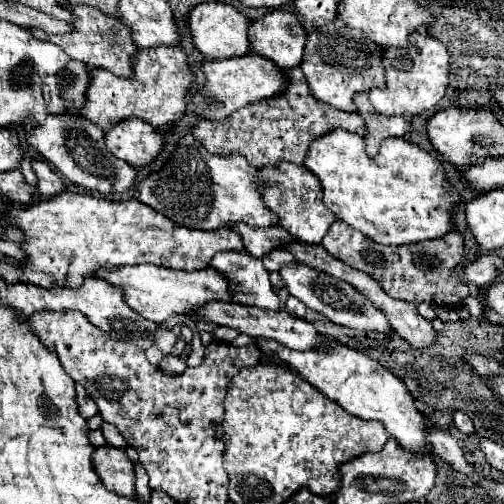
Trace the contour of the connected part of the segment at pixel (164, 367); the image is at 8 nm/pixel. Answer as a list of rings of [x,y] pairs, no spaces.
[[[166,356],[166,358],[162,358],[162,362],[160,362],[158,368],[166,376],[174,376],[174,374],[182,374],[182,370],[186,368],[186,364],[180,358],[176,358],[176,356]]]

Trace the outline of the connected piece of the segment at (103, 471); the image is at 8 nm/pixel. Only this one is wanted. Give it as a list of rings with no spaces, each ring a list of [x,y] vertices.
[[[110,444],[96,448],[94,452],[94,470],[102,478],[104,486],[110,488],[112,492],[134,498],[136,496],[136,474],[134,474],[134,464],[126,456],[124,450],[114,448]]]

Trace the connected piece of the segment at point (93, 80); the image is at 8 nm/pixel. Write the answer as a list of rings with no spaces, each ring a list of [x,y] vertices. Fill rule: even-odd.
[[[156,46],[142,48],[132,58],[132,76],[118,78],[108,70],[88,68],[90,84],[86,88],[86,100],[82,106],[82,116],[106,130],[110,124],[124,118],[140,118],[148,124],[164,126],[176,122],[186,108],[186,94],[192,86],[192,76],[188,72],[186,54],[178,46]]]

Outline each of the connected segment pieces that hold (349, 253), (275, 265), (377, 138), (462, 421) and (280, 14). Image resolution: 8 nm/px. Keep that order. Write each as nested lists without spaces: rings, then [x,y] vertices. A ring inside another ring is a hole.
[[[336,220],[328,228],[322,246],[334,258],[340,258],[352,268],[374,276],[380,282],[380,286],[396,300],[406,300],[412,304],[428,302],[432,306],[458,306],[460,300],[468,296],[468,286],[462,280],[458,280],[456,274],[464,258],[464,242],[462,234],[458,232],[448,232],[442,238],[394,248],[378,244],[372,238],[366,238],[362,232],[348,226],[346,222]]]
[[[270,250],[268,254],[262,256],[262,262],[264,262],[266,270],[272,272],[272,270],[280,270],[280,266],[292,264],[292,262],[296,262],[296,260],[294,260],[292,254],[286,252],[286,250]]]
[[[358,110],[360,116],[366,122],[366,152],[374,158],[374,154],[378,154],[380,142],[388,136],[408,136],[410,132],[410,122],[404,116],[382,116],[382,114],[374,114],[374,112],[364,112]]]
[[[454,410],[454,412],[452,412],[452,418],[454,418],[454,424],[456,424],[464,434],[472,434],[472,432],[474,432],[474,424],[472,424],[470,416],[466,416],[462,410]]]
[[[274,10],[264,18],[256,20],[248,28],[250,48],[256,54],[266,56],[278,68],[300,66],[306,30],[292,12]]]

